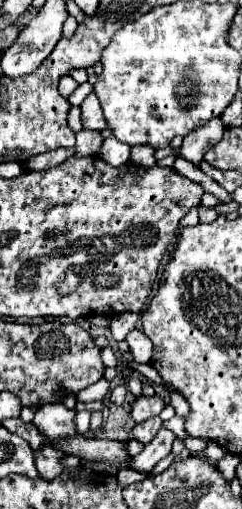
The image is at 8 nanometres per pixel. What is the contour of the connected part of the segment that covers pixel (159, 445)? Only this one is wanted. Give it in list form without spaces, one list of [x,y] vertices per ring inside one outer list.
[[[160,429],[156,439],[150,441],[144,451],[140,455],[134,457],[134,469],[136,471],[142,471],[142,473],[150,473],[166,455],[170,455],[170,449],[172,449],[172,443],[174,443],[176,435],[168,429]]]

